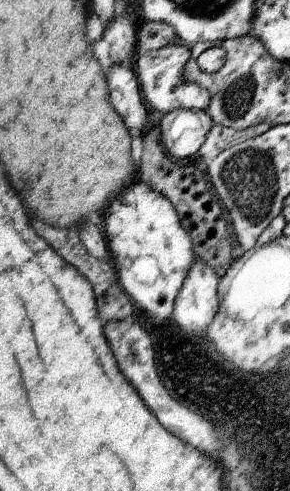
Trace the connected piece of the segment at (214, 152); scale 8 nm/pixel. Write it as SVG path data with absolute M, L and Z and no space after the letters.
M262 122L253 128L235 130L223 125L213 124L198 153L206 164L214 161L220 153L240 142L255 138L271 128L270 122Z

